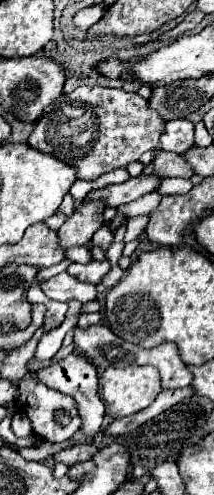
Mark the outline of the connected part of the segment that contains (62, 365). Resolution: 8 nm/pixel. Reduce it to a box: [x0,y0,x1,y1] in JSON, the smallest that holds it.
[37,353,105,439]

